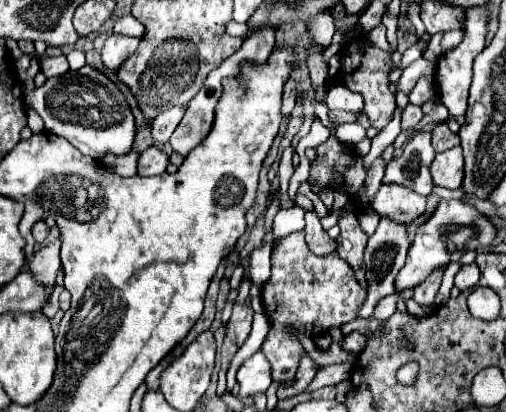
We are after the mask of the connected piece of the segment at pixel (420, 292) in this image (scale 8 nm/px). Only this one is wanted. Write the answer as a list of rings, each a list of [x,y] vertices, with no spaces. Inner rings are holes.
[[[436,270],[436,272],[432,272],[432,276],[428,276],[420,286],[416,286],[416,290],[414,290],[414,300],[416,300],[420,306],[430,306],[430,308],[434,308],[434,298],[436,298],[438,288],[440,288],[440,278],[442,278],[442,270]]]

